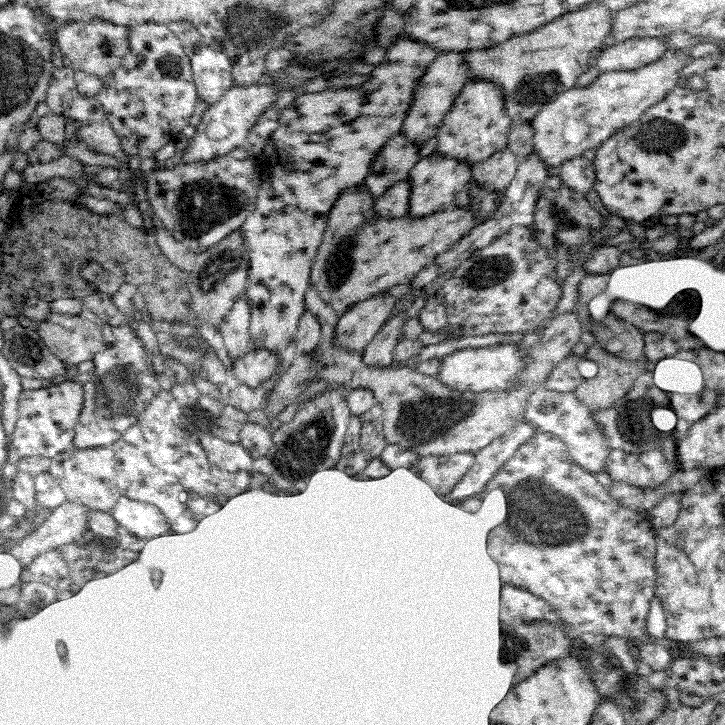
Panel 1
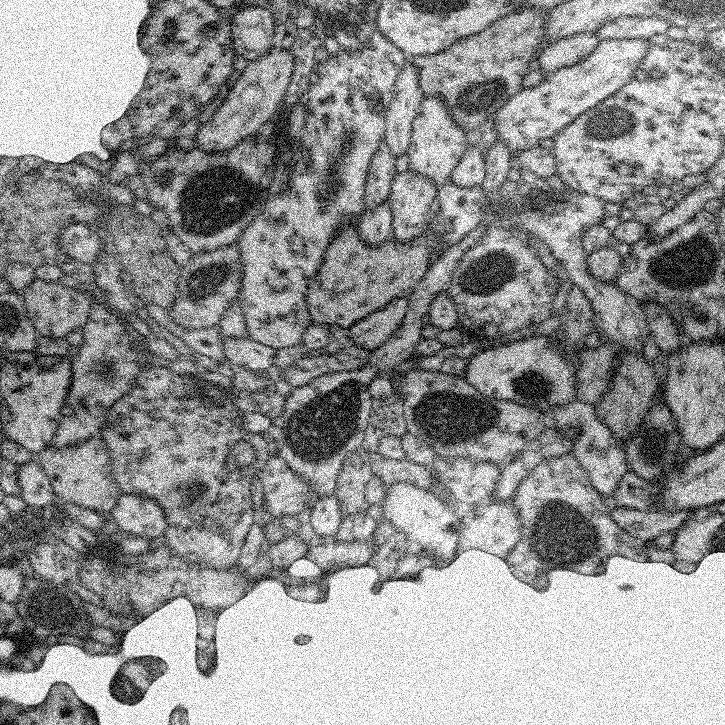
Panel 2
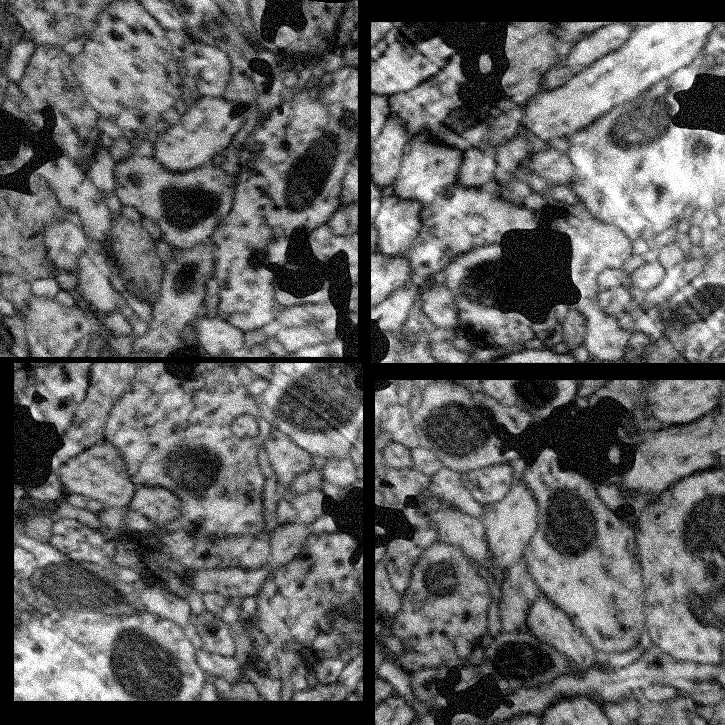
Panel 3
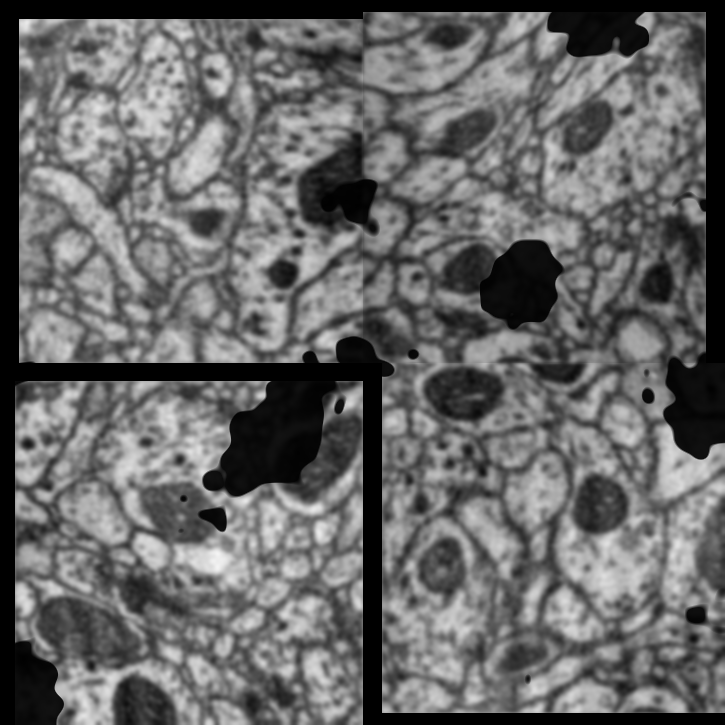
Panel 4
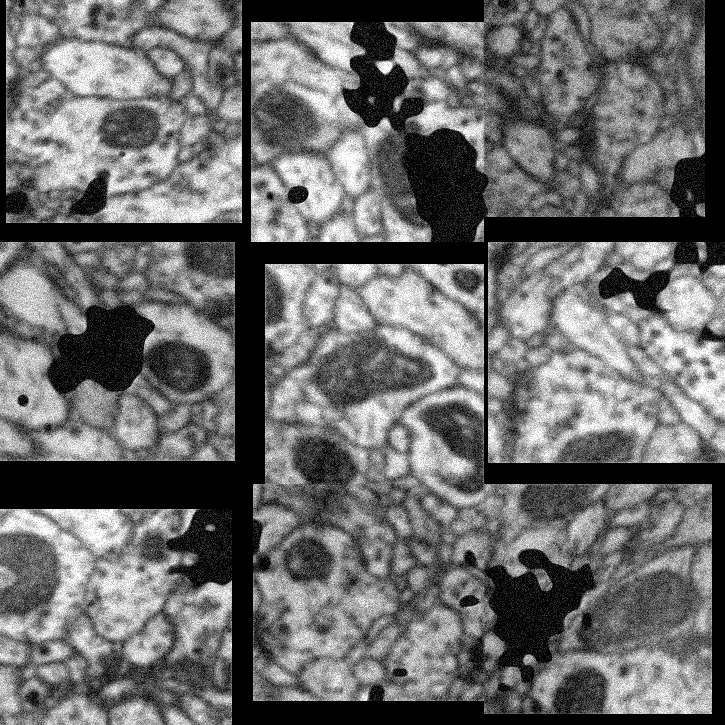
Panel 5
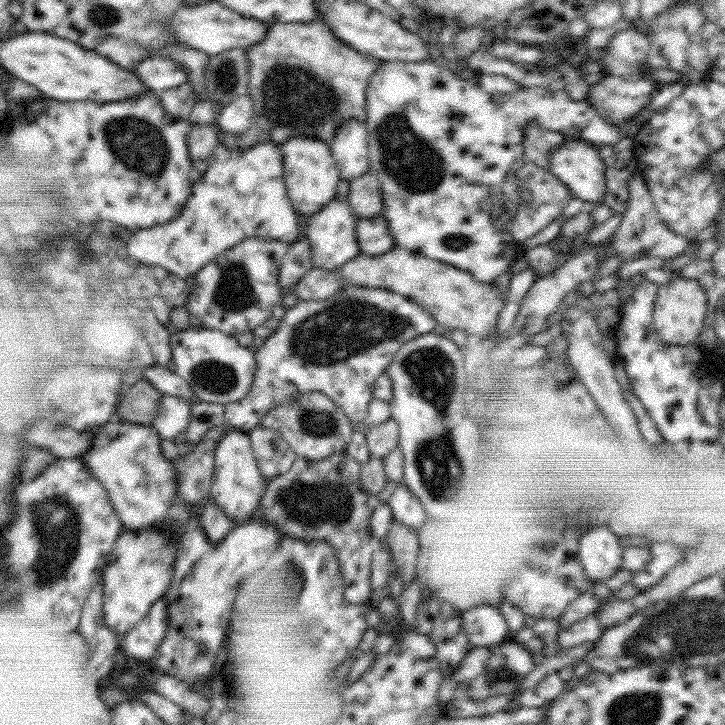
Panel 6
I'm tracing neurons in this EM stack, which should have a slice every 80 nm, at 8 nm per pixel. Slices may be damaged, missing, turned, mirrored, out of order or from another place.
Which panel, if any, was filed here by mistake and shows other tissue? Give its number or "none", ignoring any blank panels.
none

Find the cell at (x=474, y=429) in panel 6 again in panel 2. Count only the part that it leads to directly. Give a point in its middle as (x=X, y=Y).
(x=326, y=419)

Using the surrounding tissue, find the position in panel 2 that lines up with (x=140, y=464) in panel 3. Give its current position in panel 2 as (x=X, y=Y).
(x=128, y=474)

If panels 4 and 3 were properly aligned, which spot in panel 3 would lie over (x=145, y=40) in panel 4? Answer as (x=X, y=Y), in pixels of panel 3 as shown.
(x=106, y=7)

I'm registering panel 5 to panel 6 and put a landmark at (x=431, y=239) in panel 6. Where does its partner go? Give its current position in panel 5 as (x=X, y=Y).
(x=441, y=273)

